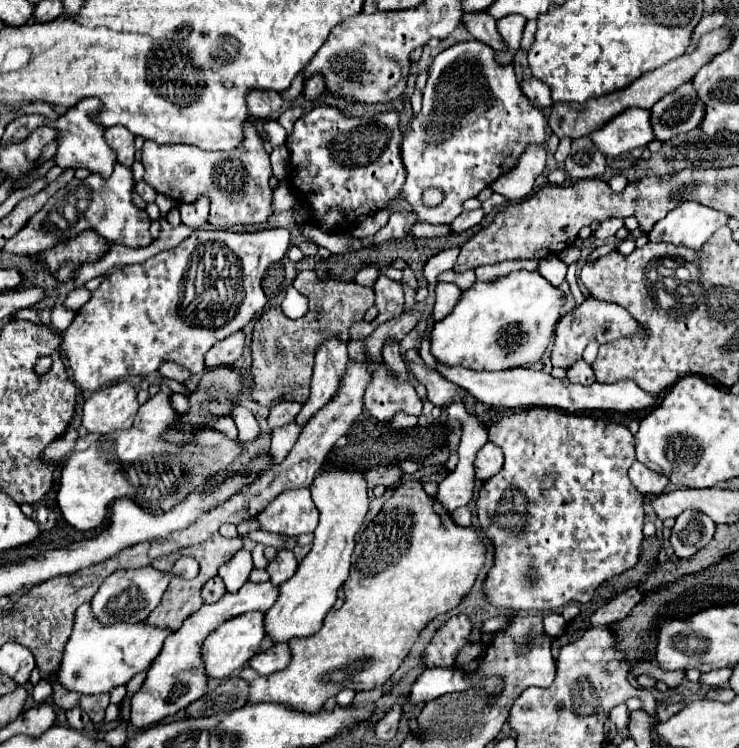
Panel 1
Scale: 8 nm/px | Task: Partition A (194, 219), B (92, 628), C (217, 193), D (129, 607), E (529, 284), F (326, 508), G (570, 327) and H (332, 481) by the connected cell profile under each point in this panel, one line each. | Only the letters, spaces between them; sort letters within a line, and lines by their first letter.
A
B
C
D
E
F H
G

